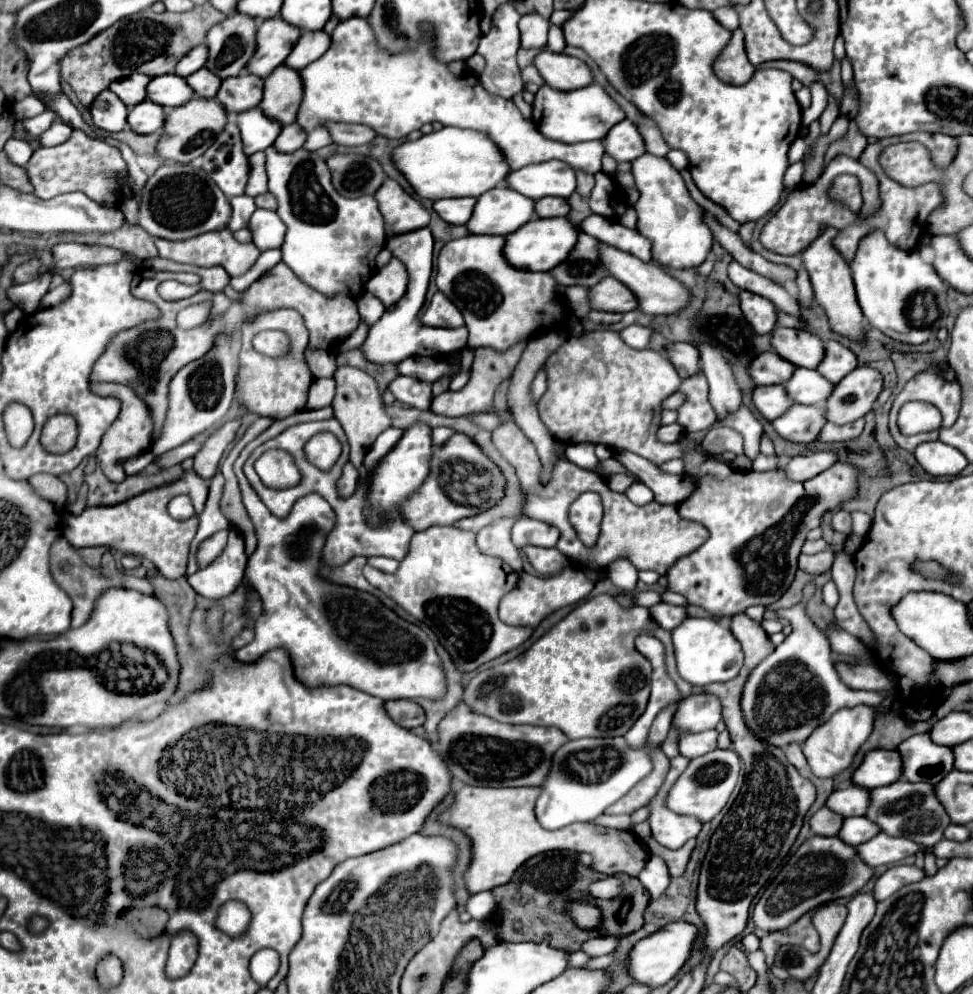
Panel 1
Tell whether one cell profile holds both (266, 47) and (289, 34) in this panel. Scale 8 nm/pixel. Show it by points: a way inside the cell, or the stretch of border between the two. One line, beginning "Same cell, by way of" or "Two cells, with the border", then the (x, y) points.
Same cell, by way of (275, 34)

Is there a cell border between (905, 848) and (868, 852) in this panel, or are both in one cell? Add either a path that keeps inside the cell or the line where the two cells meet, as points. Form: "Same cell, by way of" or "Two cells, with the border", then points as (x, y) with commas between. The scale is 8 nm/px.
Same cell, by way of (896, 849)

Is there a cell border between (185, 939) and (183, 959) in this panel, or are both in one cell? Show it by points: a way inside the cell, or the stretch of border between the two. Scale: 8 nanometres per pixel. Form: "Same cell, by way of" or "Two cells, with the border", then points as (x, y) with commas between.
Same cell, by way of (179, 955)

